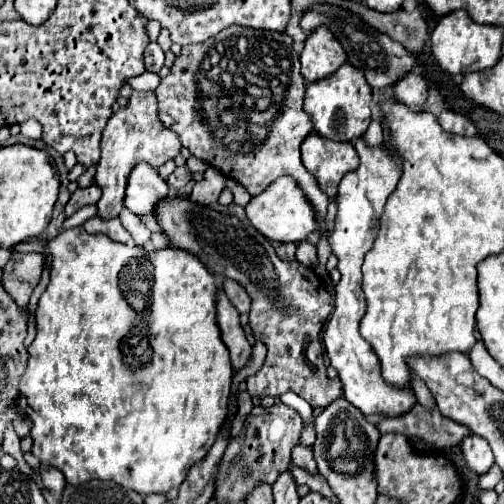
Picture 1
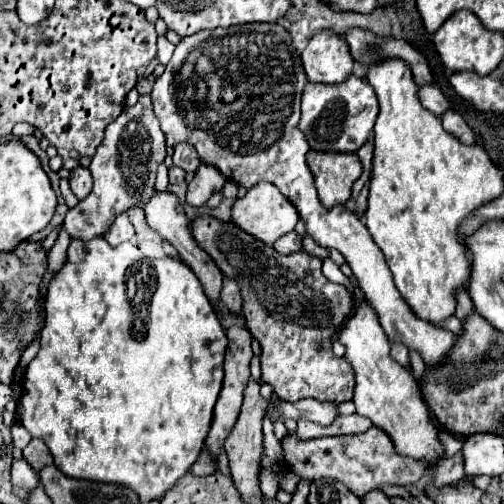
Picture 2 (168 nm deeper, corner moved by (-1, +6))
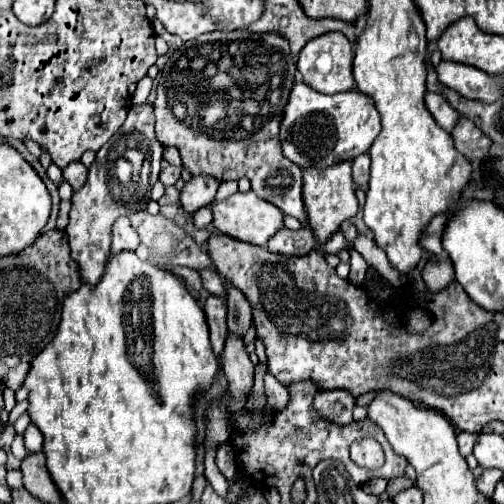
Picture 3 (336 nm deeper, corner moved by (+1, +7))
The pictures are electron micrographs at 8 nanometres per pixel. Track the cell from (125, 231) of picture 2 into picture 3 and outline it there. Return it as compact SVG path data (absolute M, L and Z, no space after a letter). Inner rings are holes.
M121 216L113 224L113 244L111 244L111 254L119 254L123 250L135 250L139 246L139 236L133 230L131 222L127 216Z

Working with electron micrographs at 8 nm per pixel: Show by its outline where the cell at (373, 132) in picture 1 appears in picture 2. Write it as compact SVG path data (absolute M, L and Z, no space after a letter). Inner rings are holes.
M367 141L367 143L357 151L357 157L359 157L361 163L363 163L363 173L369 177L369 173L371 173L371 161L373 161L373 143Z

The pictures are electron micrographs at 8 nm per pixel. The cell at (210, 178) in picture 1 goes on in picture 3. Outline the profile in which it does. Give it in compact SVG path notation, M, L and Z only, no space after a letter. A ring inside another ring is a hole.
M193 176L181 190L181 208L189 214L197 212L215 200L217 188L219 182L215 182L211 176Z

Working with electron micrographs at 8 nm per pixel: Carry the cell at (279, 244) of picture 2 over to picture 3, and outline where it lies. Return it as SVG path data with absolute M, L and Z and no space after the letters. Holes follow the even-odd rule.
M281 228L277 230L275 236L271 236L267 248L275 254L283 256L305 256L311 250L315 250L317 242L313 238L313 232L309 228L299 228L299 230L287 230Z

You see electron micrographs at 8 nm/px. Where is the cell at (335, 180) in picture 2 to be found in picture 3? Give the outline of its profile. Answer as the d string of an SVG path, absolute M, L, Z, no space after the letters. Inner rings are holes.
M339 162L325 170L305 168L303 170L303 202L305 202L307 224L311 232L315 234L319 244L327 242L327 238L339 232L339 226L345 220L353 218L359 210L359 204L355 198L355 184L351 178L351 162Z

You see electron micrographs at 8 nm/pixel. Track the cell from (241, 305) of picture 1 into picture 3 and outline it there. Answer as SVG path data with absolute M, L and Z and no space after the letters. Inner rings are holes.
M209 296L205 306L203 306L203 312L207 316L207 324L209 324L209 330L211 330L213 350L219 356L221 350L223 350L223 340L227 336L227 306L221 298Z

